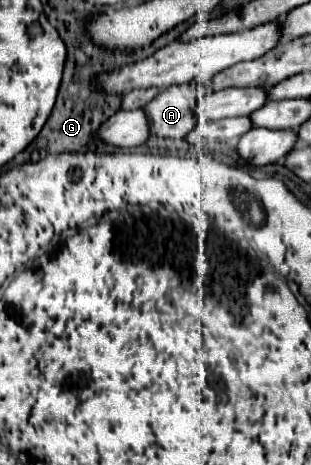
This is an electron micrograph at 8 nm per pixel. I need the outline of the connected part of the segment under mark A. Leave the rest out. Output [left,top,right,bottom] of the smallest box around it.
[144,83,204,137]

